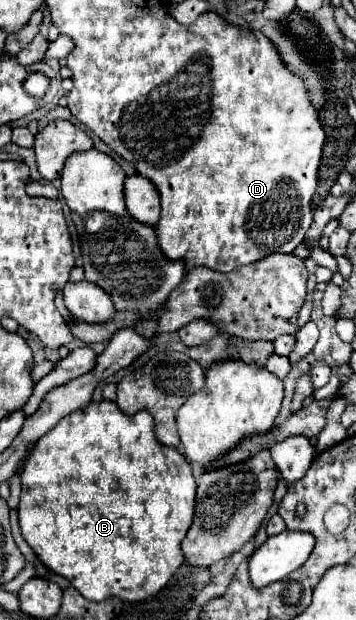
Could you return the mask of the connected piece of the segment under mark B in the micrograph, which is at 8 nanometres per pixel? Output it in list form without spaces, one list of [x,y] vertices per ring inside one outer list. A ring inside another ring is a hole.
[[[91,402],[37,440],[21,472],[19,526],[37,558],[67,578],[87,600],[101,602],[115,596],[123,602],[139,602],[157,594],[183,564],[181,540],[193,520],[195,488],[185,456],[155,438],[149,412],[125,416],[115,402]]]

